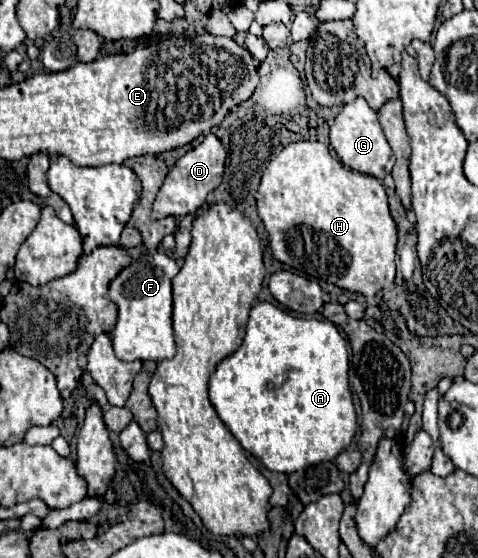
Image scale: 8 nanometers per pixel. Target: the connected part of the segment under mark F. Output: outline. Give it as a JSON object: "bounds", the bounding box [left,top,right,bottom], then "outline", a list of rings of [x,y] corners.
{"bounds":[110,252,178,362],"outline":[[[152,252],[138,254],[132,264],[122,268],[118,276],[110,282],[110,300],[118,306],[118,318],[110,332],[114,354],[124,362],[134,360],[166,360],[176,352],[174,332],[172,332],[172,278],[178,274],[178,264],[174,258]]]}

